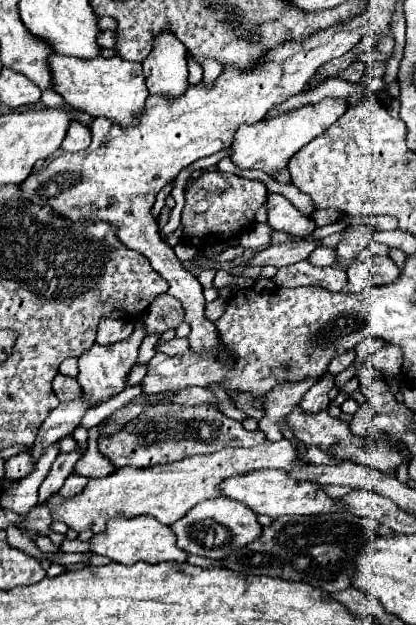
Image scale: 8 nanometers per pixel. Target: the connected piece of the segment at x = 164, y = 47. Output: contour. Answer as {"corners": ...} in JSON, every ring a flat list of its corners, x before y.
{"corners":[[162,31,152,41,152,51,142,61,150,95,182,95,188,85,186,47,174,39,170,31]]}

